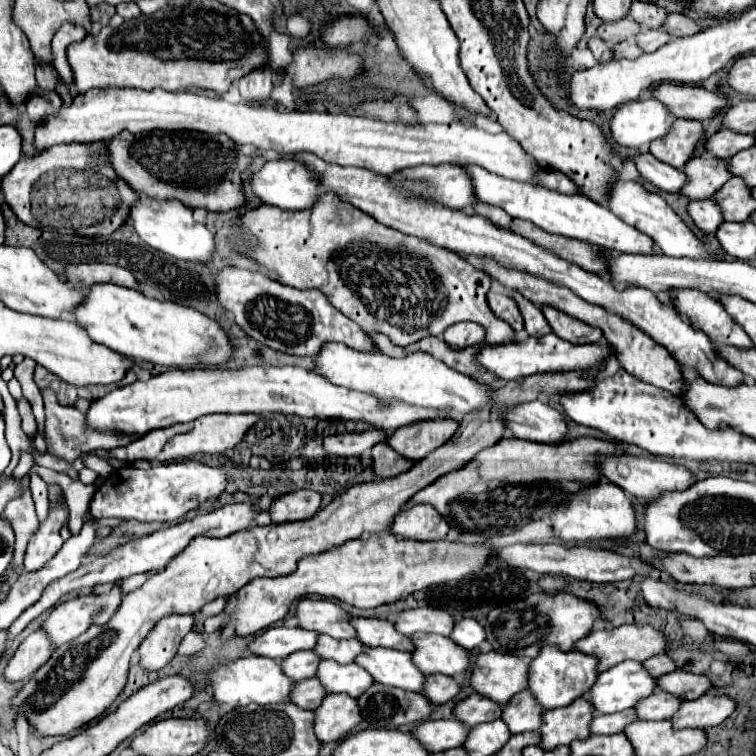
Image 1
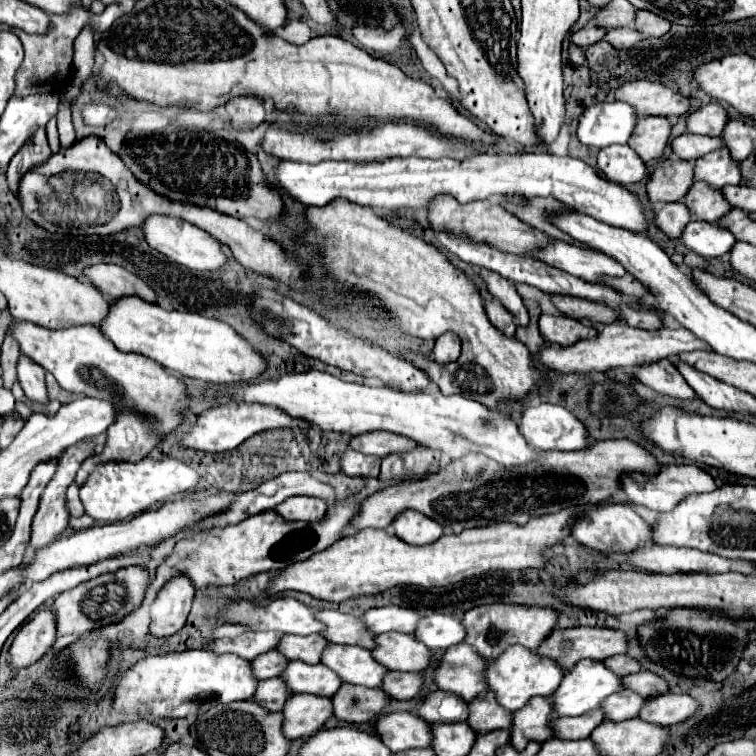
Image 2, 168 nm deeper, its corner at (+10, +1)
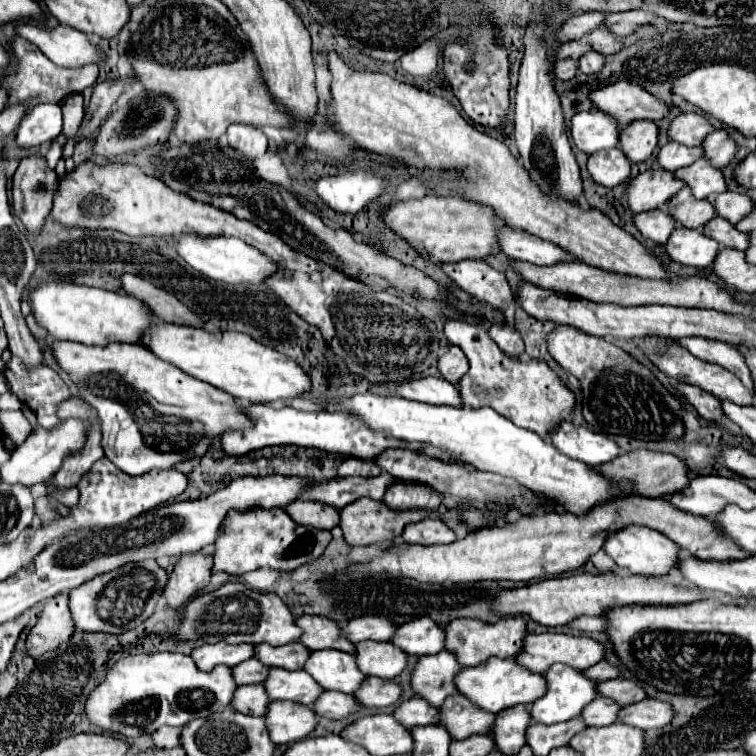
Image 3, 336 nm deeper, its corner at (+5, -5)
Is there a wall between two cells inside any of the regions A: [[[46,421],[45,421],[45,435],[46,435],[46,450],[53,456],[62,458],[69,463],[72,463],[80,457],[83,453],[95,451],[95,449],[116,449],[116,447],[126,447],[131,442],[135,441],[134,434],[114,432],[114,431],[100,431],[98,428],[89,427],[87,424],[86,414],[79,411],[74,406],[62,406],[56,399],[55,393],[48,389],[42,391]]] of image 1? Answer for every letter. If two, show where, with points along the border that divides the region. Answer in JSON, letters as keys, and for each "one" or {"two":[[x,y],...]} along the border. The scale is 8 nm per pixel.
{"A":"one"}

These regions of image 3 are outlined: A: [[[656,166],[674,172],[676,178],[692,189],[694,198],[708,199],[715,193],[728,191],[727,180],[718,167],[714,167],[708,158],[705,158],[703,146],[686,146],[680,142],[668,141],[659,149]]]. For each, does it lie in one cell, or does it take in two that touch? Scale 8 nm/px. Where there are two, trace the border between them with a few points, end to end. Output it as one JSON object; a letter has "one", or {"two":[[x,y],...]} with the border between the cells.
{"A":{"two":[[704,157],[700,157],[674,172]]}}

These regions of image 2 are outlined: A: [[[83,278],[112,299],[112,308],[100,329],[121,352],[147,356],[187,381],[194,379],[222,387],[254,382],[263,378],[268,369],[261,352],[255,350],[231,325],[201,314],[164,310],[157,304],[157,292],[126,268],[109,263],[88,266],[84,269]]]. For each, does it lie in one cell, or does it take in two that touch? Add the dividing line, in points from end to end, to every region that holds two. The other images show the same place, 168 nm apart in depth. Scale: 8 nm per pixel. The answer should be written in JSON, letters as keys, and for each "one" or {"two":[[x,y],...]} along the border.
{"A":{"two":[[113,302],[123,296],[134,295],[146,301],[156,303]]}}

